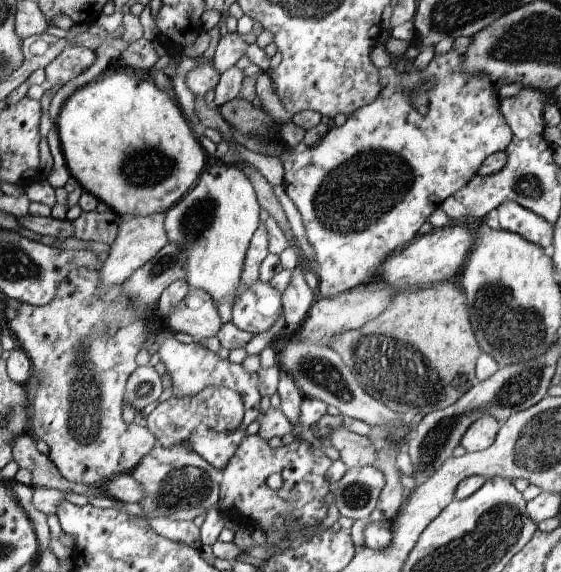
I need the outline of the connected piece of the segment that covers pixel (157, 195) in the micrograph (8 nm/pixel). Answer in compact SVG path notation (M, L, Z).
M107 68L103 73L96 77L91 83L87 83L85 87L81 87L69 97L63 106L55 121L57 125L57 133L59 134L59 142L61 143L61 153L66 163L66 168L69 170L71 177L79 183L79 186L84 192L91 193L97 200L107 204L108 208L113 210L119 217L138 216L146 217L157 213L165 214L167 211L174 208L185 193L190 192L195 185L201 180L201 176L205 170L205 151L201 149L199 141L193 137L193 131L187 123L185 115L181 113L179 105L173 103L171 97L167 97L163 91L159 91L153 83L139 80L129 69L120 69L113 71Z

